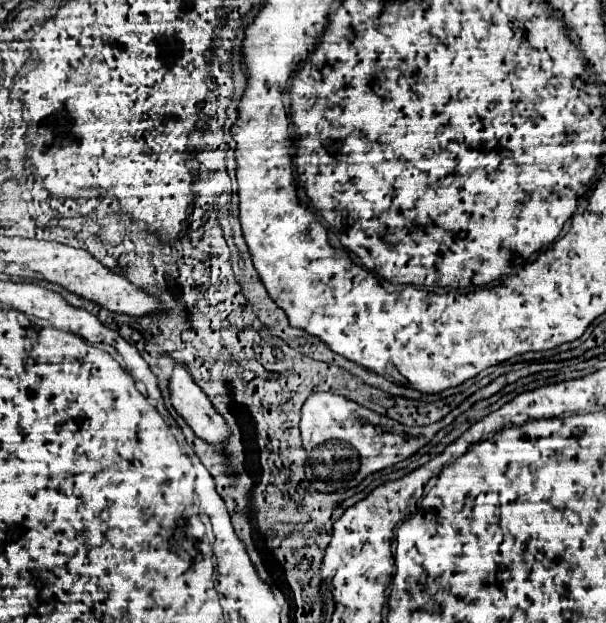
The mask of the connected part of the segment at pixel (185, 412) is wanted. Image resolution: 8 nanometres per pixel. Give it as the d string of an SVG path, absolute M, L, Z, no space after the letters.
M173 363L169 377L169 393L175 411L189 423L195 435L213 445L221 445L229 437L223 417L213 409L209 397L193 383L193 377L179 363Z

